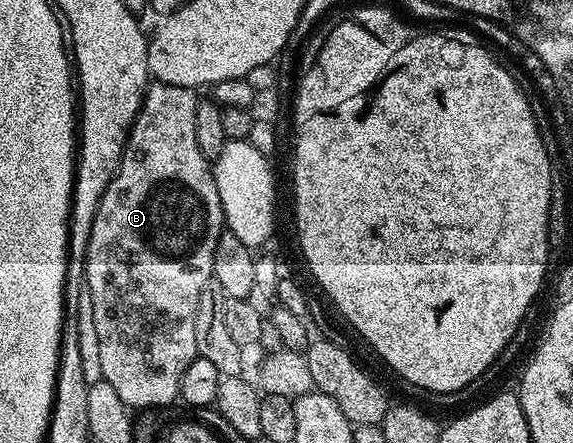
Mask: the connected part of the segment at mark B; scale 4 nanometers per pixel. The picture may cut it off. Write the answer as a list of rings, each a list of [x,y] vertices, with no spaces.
[[[150,82],[145,88],[145,100],[141,102],[141,111],[137,120],[129,129],[129,139],[125,143],[125,152],[121,158],[119,169],[101,195],[95,213],[95,221],[91,225],[91,237],[87,245],[86,269],[87,285],[93,298],[94,321],[96,336],[99,337],[100,364],[102,378],[123,397],[126,407],[130,409],[168,408],[172,399],[180,396],[180,383],[183,375],[198,357],[197,354],[197,310],[203,305],[201,294],[205,286],[210,286],[213,277],[213,258],[215,245],[219,245],[219,237],[226,230],[223,205],[219,201],[219,189],[215,189],[215,177],[211,160],[203,157],[203,149],[199,149],[199,141],[195,141],[195,113],[199,102],[198,92],[192,87],[183,85],[167,85],[166,83]]]

